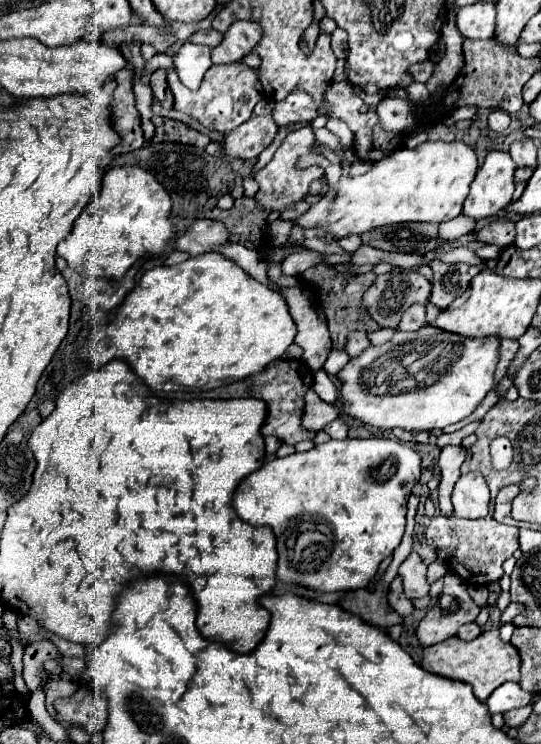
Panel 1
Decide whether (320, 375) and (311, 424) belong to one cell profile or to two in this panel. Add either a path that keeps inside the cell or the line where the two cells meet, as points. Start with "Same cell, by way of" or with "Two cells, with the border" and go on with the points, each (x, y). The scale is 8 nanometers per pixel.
Two cells, with the border (311, 388), (314, 389), (314, 391), (316, 391), (316, 393), (320, 396), (320, 399), (322, 399), (322, 401), (325, 401), (326, 403), (335, 404)

